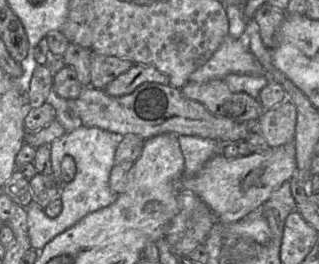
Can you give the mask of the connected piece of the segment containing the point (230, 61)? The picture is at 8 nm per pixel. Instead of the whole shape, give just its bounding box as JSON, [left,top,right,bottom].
[189,35,267,81]

